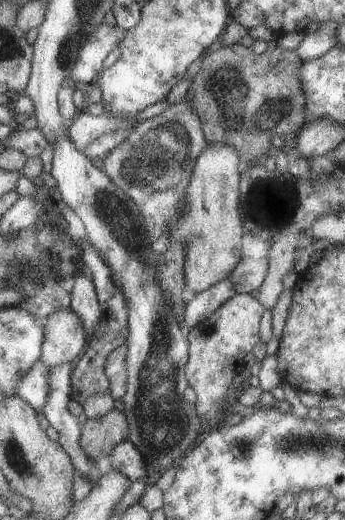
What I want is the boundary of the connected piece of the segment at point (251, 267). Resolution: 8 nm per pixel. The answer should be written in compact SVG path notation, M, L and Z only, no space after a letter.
M243 259L241 265L231 273L235 287L239 293L257 293L265 283L271 271L269 259Z

